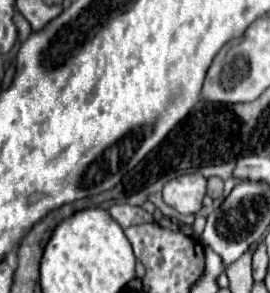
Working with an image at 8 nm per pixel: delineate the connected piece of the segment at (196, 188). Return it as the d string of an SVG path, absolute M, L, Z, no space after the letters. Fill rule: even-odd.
M198 172L184 174L170 180L164 190L164 202L176 208L180 214L196 214L202 208L202 198L206 194L206 178Z

